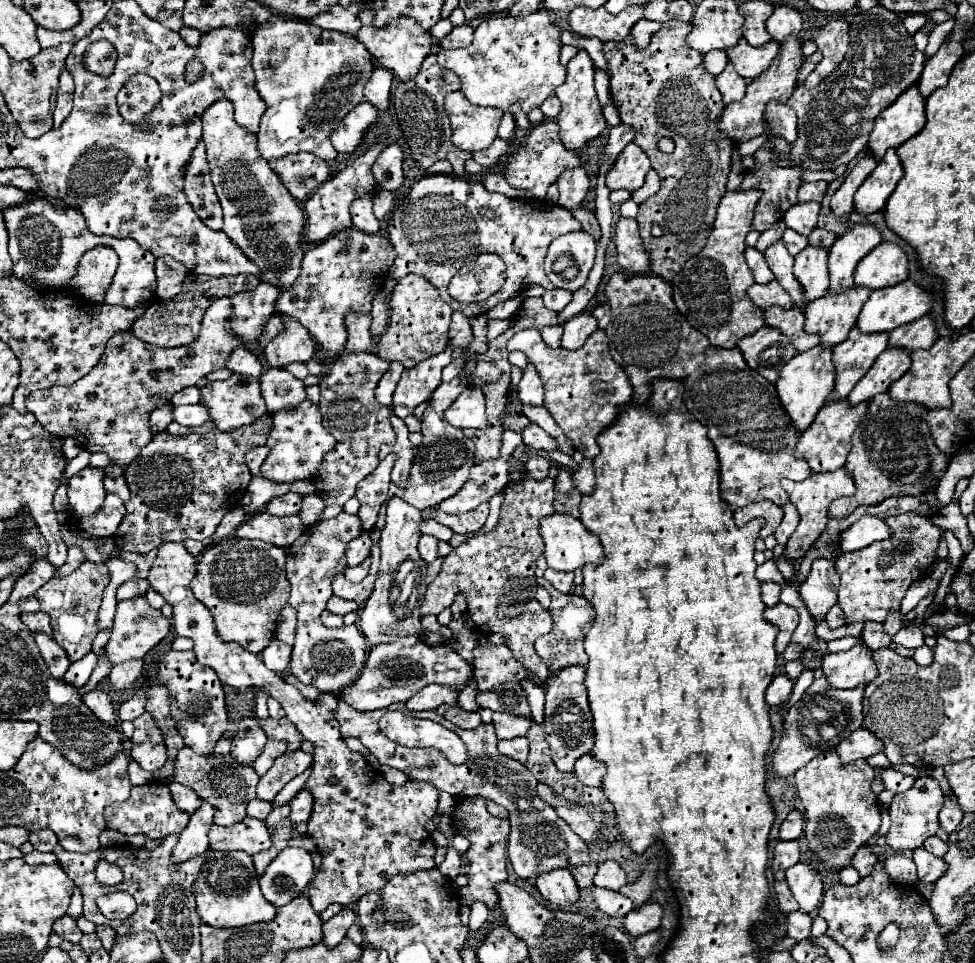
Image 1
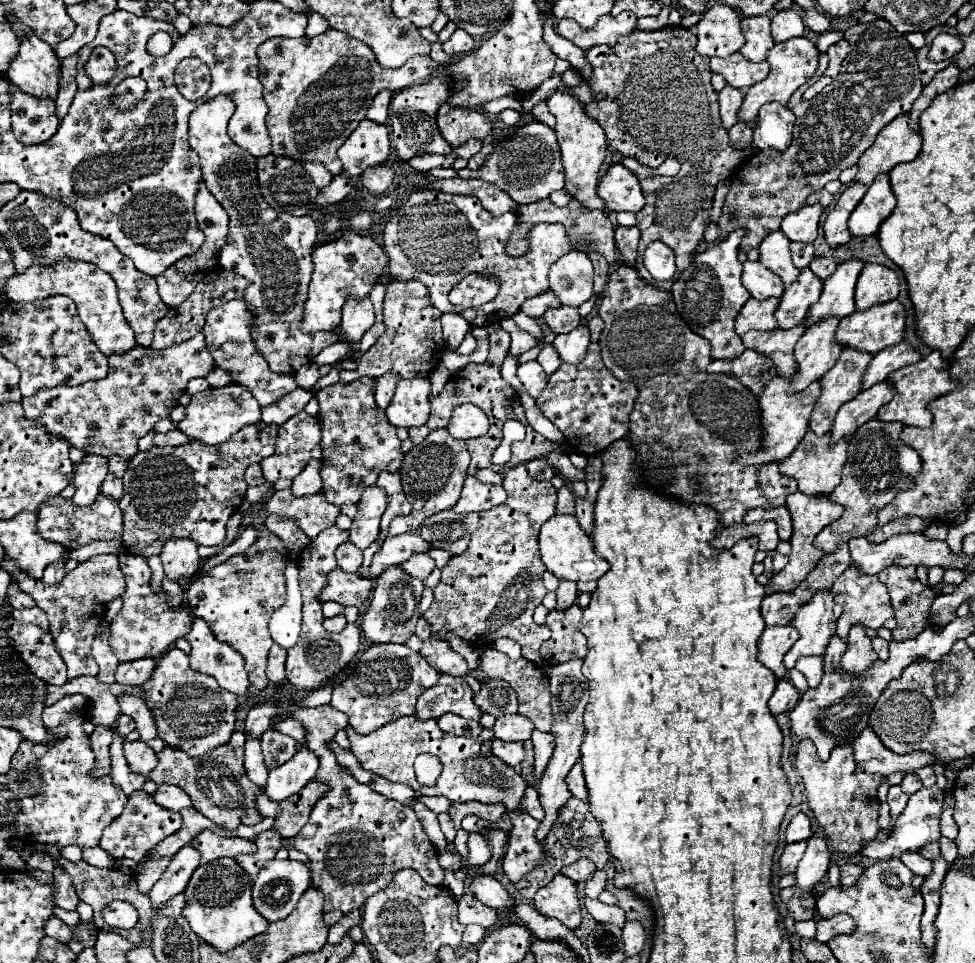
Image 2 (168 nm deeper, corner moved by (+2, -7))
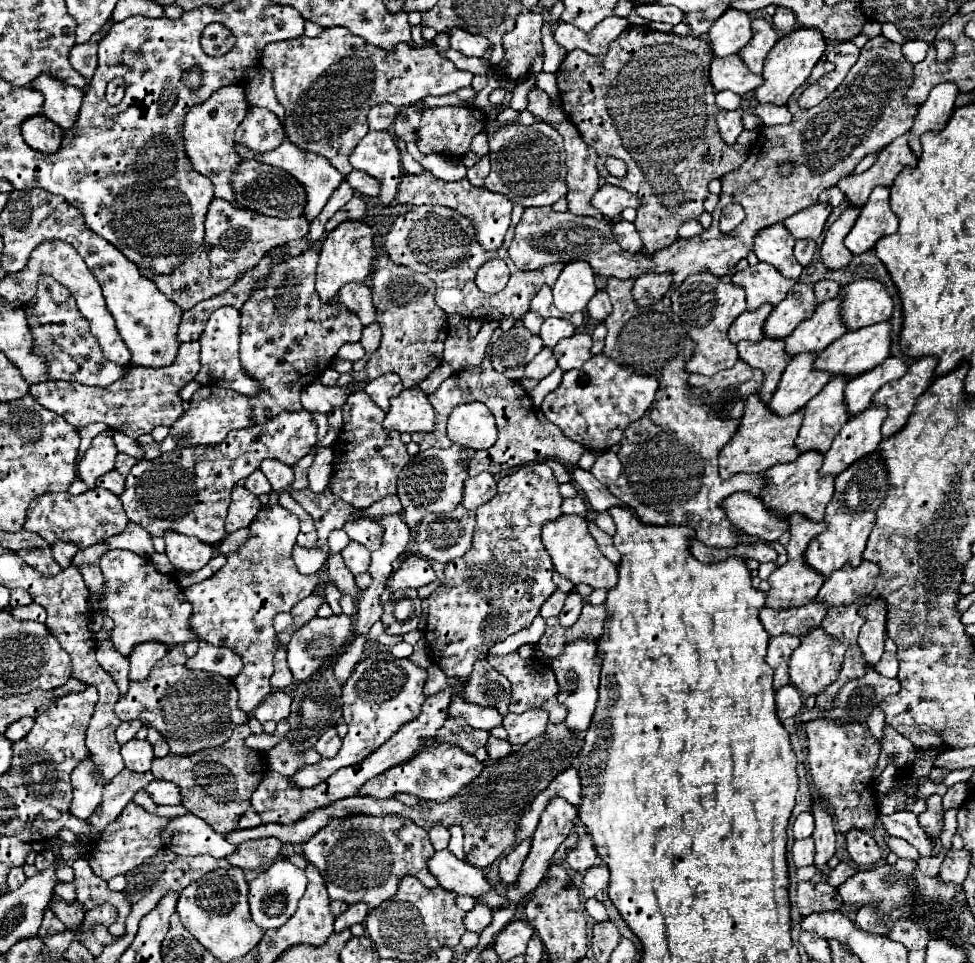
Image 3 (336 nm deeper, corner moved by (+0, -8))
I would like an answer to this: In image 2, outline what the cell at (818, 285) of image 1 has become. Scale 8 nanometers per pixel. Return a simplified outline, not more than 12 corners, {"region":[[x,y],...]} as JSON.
{"region":[[810,268],[786,286],[778,328],[802,324],[822,282]]}

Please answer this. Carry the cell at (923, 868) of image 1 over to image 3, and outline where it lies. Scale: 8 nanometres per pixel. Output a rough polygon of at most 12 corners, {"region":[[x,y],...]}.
{"region":[[888,837],[886,843],[902,859],[920,859],[910,843]]}

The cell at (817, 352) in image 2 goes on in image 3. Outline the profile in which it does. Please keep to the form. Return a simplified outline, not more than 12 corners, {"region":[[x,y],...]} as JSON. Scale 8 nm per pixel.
{"region":[[798,353],[768,403],[790,415],[830,381],[816,353]]}

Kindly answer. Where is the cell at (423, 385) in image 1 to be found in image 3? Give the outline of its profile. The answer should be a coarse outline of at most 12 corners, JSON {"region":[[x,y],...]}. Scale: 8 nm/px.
{"region":[[420,385],[390,403],[384,427],[434,431],[434,409]]}

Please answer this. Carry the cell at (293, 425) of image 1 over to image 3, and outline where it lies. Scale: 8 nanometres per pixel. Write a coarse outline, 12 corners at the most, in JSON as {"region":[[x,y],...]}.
{"region":[[264,459],[260,471],[274,491],[290,487],[294,469],[278,459]]}

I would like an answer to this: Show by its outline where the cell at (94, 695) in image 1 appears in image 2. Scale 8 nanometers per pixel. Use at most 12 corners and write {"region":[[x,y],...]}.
{"region":[[96,726],[90,748],[96,754],[94,778],[110,774],[112,730]]}

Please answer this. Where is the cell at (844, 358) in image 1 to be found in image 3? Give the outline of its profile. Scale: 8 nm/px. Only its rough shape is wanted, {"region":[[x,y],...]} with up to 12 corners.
{"region":[[844,375],[806,403],[800,453],[826,453],[850,417]]}

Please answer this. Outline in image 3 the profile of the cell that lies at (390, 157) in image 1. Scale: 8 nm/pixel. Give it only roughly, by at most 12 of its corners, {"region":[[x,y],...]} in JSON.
{"region":[[352,171],[346,177],[358,193],[376,197],[380,193],[378,179]]}

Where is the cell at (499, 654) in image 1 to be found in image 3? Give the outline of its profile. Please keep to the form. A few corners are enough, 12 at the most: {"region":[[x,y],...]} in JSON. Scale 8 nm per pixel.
{"region":[[518,653],[488,655],[512,685],[512,713],[544,709],[562,723],[550,665]]}

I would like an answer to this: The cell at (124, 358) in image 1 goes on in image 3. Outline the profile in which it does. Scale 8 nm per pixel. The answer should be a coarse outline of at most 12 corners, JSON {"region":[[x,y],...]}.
{"region":[[200,343],[166,367],[130,365],[110,387],[68,381],[30,395],[74,429],[102,421],[138,439],[184,413]]}

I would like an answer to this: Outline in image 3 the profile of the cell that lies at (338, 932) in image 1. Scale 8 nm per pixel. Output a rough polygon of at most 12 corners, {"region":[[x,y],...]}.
{"region":[[350,905],[334,923],[340,933],[346,927],[364,923],[368,907]]}

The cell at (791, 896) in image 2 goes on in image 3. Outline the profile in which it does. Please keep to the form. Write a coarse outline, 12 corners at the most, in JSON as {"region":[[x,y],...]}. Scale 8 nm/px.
{"region":[[798,883],[802,917],[834,911],[842,899],[828,883]]}

